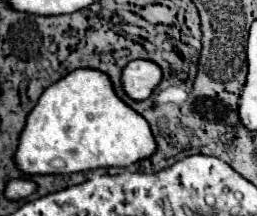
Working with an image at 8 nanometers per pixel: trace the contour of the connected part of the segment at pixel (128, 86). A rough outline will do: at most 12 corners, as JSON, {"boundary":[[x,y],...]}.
{"boundary":[[134,59],[122,71],[124,91],[148,99],[160,81],[156,61]]}

